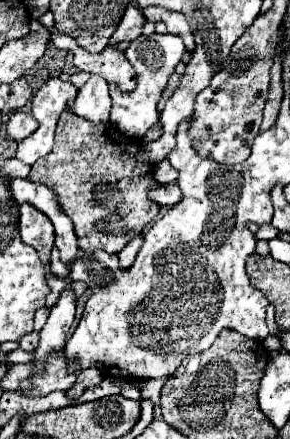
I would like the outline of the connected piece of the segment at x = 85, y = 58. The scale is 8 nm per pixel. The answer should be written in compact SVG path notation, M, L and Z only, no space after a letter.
M51 34L51 44L57 49L71 51L75 54L73 62L81 72L103 76L109 84L117 84L121 90L135 88L135 70L117 46L107 46L99 54L89 54L78 46L76 40L62 34Z

